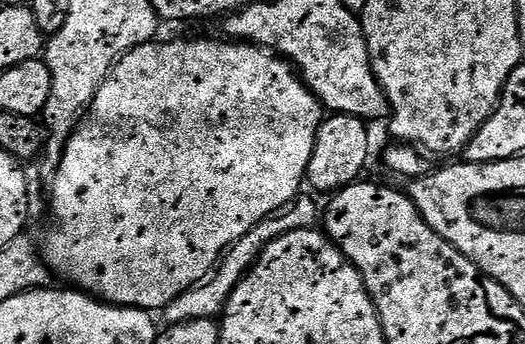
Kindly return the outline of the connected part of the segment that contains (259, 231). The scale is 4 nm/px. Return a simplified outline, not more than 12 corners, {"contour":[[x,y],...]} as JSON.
{"contour":[[302,192],[259,220],[206,281],[165,307],[166,323],[214,319],[271,240],[314,229]]}

